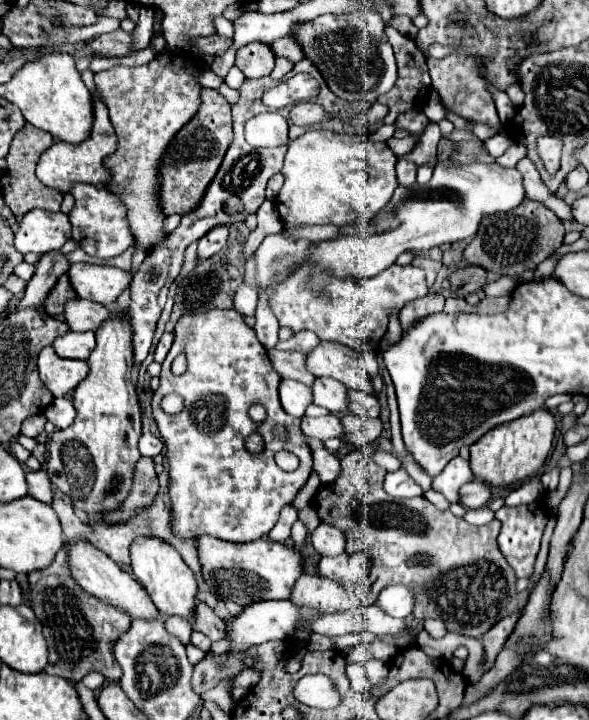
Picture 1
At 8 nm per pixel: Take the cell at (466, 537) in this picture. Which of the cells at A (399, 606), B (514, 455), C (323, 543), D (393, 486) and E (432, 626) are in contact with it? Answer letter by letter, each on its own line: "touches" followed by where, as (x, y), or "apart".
A: touches (406, 587)
B: apart
C: touches (339, 530)
D: touches (396, 496)
E: touches (438, 619)

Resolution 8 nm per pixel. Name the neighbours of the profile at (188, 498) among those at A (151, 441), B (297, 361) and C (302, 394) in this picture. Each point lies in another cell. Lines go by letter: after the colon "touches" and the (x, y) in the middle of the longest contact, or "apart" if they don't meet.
A: touches (162, 440)
B: touches (273, 365)
C: touches (282, 406)

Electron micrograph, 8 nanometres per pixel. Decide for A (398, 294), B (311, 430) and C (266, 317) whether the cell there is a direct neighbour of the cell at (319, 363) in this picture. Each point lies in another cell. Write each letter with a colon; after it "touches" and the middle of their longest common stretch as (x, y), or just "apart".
A: touches (340, 343)
B: apart
C: apart

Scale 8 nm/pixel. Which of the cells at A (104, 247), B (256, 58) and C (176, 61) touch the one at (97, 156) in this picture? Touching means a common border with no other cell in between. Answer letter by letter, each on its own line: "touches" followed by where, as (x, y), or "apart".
A: touches (83, 182)
B: apart
C: touches (116, 142)

